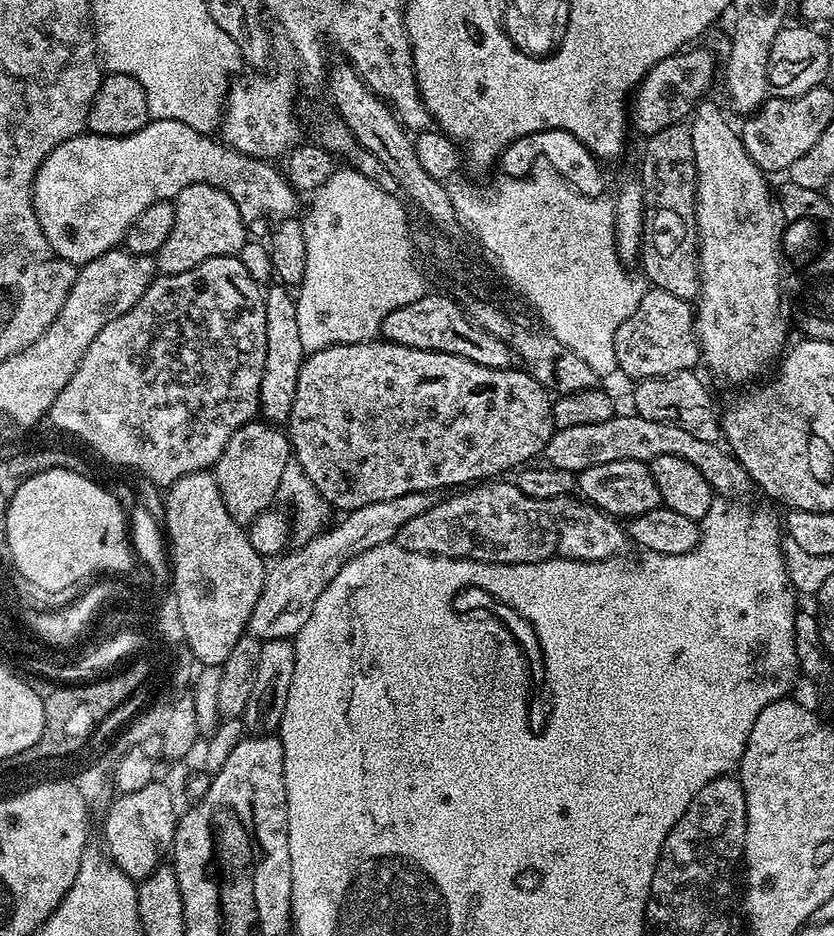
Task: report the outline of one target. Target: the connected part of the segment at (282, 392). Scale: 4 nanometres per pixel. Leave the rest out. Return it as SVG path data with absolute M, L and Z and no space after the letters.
M279 282L273 283L273 285L272 289L267 289L264 292L266 362L262 370L258 412L265 421L280 426L287 421L290 414L290 406L294 404L294 390L298 384L298 374L300 373L300 367L304 365L306 353L302 350L302 342L298 342L296 301L293 293Z

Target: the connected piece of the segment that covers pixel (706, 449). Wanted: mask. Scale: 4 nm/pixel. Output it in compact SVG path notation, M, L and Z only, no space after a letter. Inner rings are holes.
M613 414L606 422L598 422L590 426L568 426L556 428L552 437L546 442L542 453L547 467L566 470L578 474L590 466L598 466L602 462L618 462L619 460L642 460L650 462L663 456L677 456L694 466L700 476L710 485L713 493L732 494L735 488L746 484L744 469L738 461L726 454L719 443L711 444L694 438L694 434L682 430L682 426L670 426L670 422L654 422L650 418L642 418L635 414L620 416Z

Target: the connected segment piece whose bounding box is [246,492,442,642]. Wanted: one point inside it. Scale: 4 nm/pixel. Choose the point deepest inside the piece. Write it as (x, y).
(291, 587)

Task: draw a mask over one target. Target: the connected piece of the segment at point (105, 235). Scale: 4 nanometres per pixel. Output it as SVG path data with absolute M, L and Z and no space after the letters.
M149 119L142 130L129 136L81 134L63 140L45 156L30 189L38 226L42 226L46 242L50 242L50 246L66 262L77 266L90 262L117 247L134 218L138 218L146 206L163 200L175 201L188 184L209 184L230 194L238 206L238 214L245 228L256 238L260 238L263 232L264 235L271 233L276 225L297 215L298 193L288 185L277 167L266 160L254 160L246 153L238 152L219 139L212 138L211 135L194 130L194 126L186 126L186 122Z

